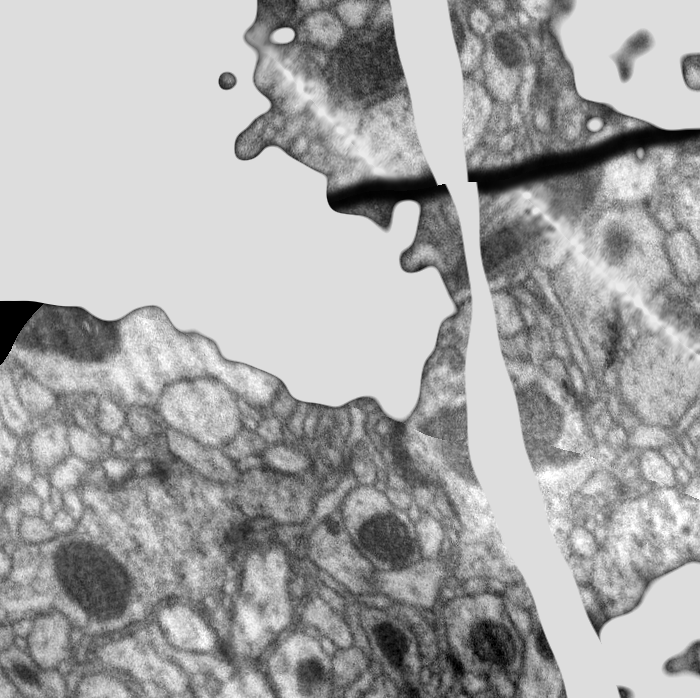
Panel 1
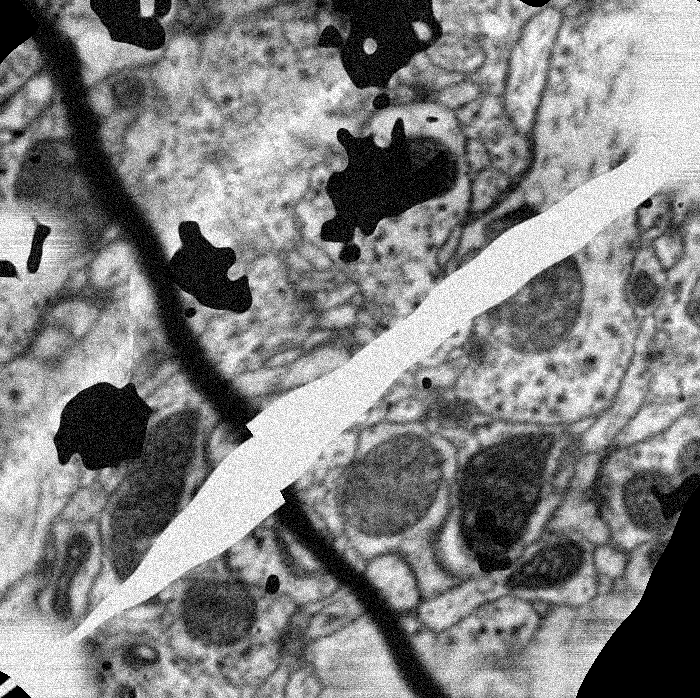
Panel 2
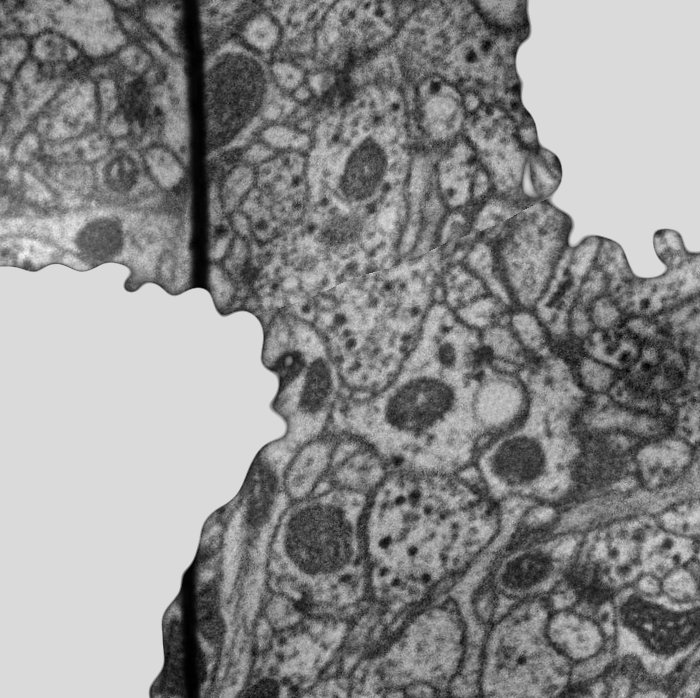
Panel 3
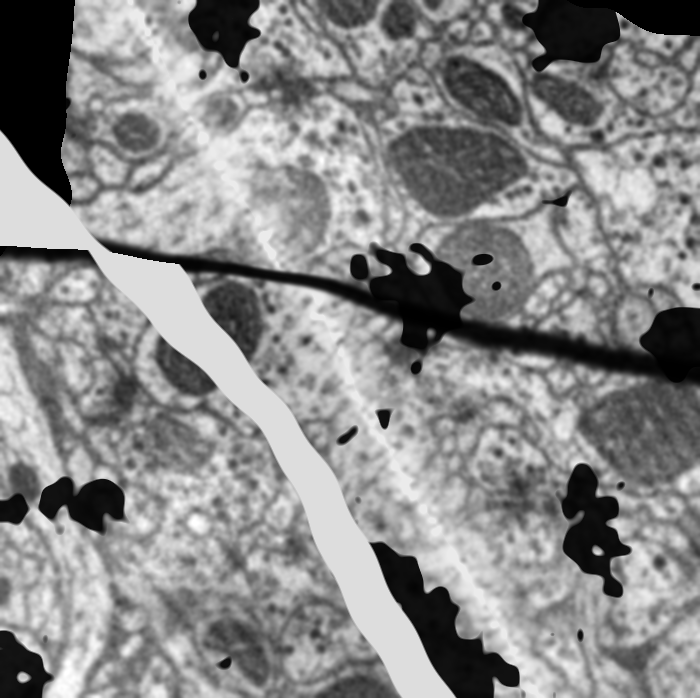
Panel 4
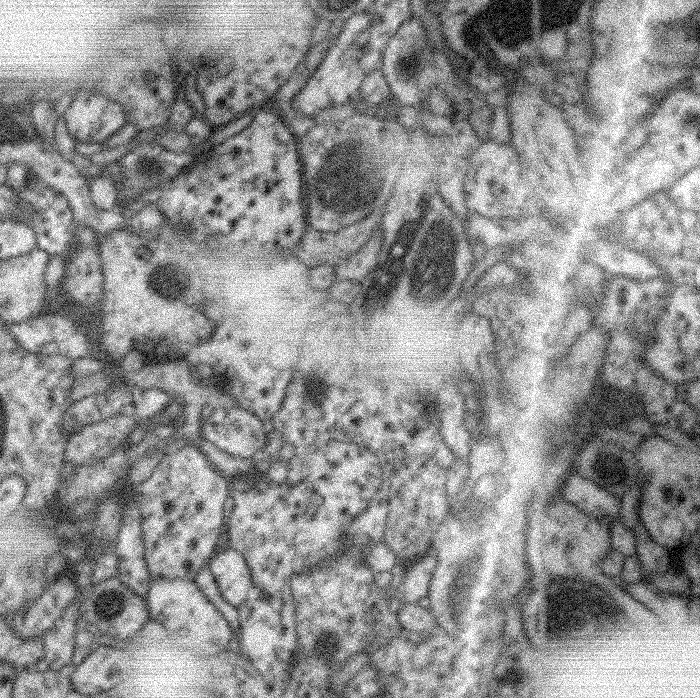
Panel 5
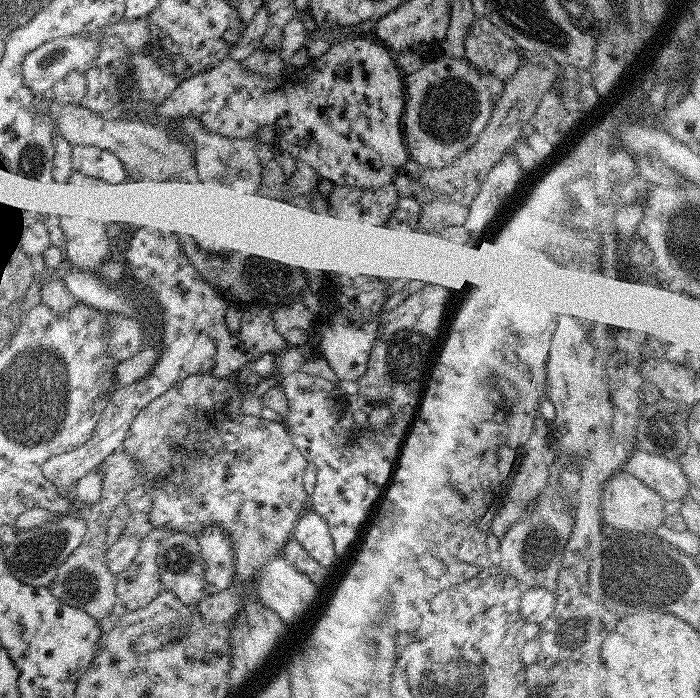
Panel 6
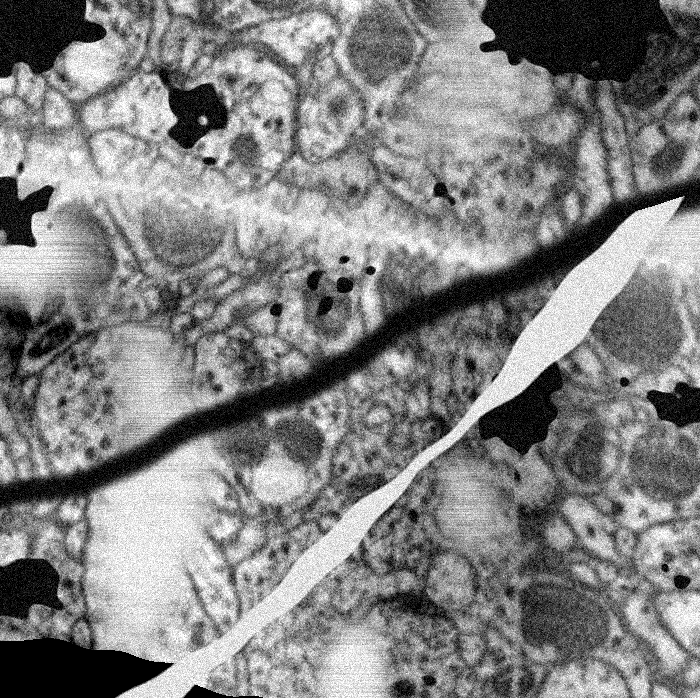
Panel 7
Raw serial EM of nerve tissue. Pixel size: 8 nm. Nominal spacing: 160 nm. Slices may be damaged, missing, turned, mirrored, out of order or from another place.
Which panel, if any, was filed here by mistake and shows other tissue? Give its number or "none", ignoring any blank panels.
1

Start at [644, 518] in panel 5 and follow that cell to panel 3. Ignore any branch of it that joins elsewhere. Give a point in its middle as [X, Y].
[71, 113]

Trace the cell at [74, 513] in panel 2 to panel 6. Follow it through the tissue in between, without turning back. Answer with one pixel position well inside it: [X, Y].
[456, 185]

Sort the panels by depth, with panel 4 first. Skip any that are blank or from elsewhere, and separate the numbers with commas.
4, 2, 7, 6, 5, 3

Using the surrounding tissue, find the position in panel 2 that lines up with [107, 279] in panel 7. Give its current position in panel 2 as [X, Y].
[490, 461]

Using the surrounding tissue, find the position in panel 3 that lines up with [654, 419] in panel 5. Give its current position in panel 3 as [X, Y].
[70, 218]

